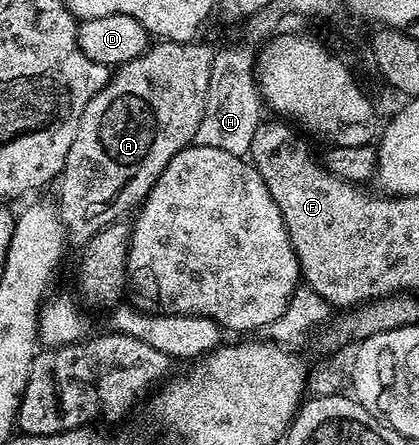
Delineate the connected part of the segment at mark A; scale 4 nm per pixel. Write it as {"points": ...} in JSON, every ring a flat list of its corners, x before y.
{"points":[[203,40,195,42,157,41,155,44,149,45,148,50,142,52,142,56,122,64,109,77,108,83,102,88,102,92,95,94,90,100,90,104,86,104,86,112,82,112,82,120,78,124,78,136,74,136,74,144,70,144,70,152,64,161,64,168,58,175,58,183,60,182,58,209,69,243,77,242,77,244,83,244,87,242,88,239,96,235,102,228,106,228,111,222,121,221,128,209,131,211,133,208,139,207,140,203,148,197,149,190,158,180,160,173,166,168,166,164,170,164,170,160,178,151,185,150,188,146,193,145,198,132,198,124,202,124,202,116,204,115,204,105,206,104,208,85,210,84,210,72,212,71,213,53,213,47,208,47]]}

